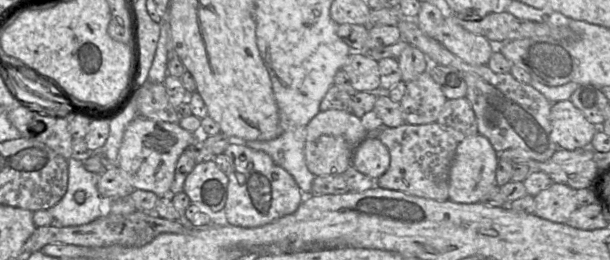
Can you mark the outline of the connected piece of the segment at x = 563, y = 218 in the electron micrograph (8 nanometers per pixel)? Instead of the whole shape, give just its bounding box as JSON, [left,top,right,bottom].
[534,183,578,223]

